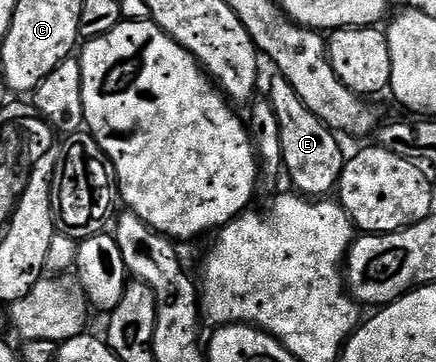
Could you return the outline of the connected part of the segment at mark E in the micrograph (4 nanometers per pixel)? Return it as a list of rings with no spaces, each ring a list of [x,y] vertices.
[[[274,75],[270,81],[268,99],[272,103],[272,111],[276,111],[276,123],[280,123],[280,144],[284,147],[285,176],[299,194],[311,199],[322,199],[333,194],[342,177],[344,156],[339,134],[330,129],[308,107],[304,107],[304,99],[292,91],[292,87],[280,75]]]

